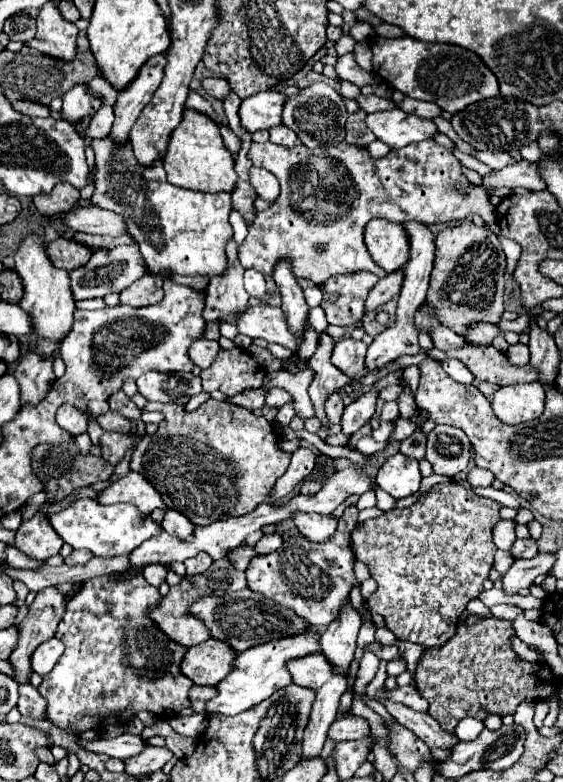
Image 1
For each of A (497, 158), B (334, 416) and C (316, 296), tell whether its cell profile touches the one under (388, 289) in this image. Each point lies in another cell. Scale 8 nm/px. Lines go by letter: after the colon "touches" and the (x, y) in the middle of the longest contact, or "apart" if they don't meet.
A: apart
B: apart
C: apart

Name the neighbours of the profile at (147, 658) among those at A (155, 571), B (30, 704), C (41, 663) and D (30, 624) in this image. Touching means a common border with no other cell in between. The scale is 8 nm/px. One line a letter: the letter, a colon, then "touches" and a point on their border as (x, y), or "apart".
A: touches (148, 581)
B: touches (43, 699)
C: touches (60, 655)
D: touches (61, 618)

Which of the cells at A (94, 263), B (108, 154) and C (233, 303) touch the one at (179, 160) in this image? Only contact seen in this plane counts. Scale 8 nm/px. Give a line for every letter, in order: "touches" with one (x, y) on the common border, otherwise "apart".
A: apart
B: touches (187, 188)
C: apart

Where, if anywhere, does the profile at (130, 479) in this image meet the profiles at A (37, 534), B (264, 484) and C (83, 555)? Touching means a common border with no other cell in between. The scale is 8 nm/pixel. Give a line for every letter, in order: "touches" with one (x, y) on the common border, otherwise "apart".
A: apart
B: touches (151, 484)
C: apart

